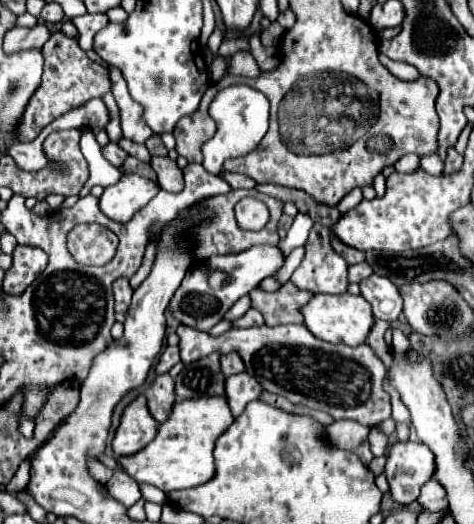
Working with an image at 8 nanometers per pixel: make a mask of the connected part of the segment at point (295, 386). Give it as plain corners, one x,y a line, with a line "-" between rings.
179,325
177,335
183,365
189,365
209,353
235,351
241,355
245,371
253,375
265,391
281,395
291,403
325,411
335,421
353,419
367,427
373,427
391,417
391,401
381,387
385,365
379,361
379,357
373,355
369,345
361,345
357,349
331,345
309,333
305,325
261,325
247,329
231,327
227,333
217,337

